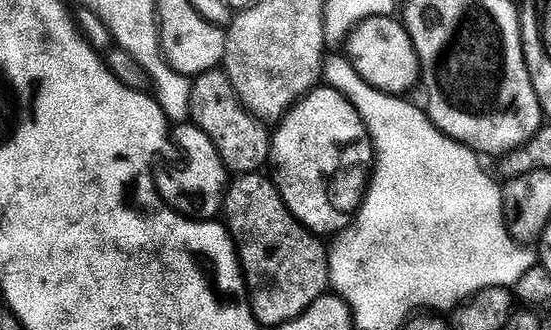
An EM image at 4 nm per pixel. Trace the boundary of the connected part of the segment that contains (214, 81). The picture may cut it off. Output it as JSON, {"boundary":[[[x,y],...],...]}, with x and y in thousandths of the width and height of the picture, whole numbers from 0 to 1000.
{"boundary":[[[407,212],[370,215],[356,230],[348,242],[343,279],[347,370],[363,397],[376,403],[376,415],[383,415],[383,439],[390,439],[410,512],[430,530],[456,530],[472,521],[479,509],[474,503],[490,491],[490,388],[481,388],[486,382],[437,312],[426,258],[419,258]]]}

